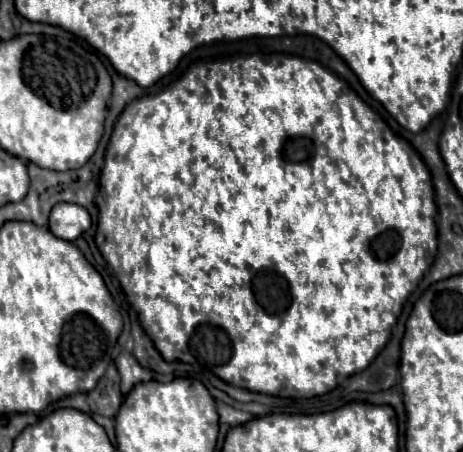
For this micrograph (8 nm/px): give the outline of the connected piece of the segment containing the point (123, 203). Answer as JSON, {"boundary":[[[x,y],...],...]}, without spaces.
{"boundary":[[[246,55],[246,57],[228,59],[228,61],[206,61],[206,63],[198,61],[188,69],[188,73],[182,75],[176,82],[160,92],[154,95],[144,95],[144,97],[132,101],[130,105],[126,105],[114,125],[110,145],[108,145],[106,157],[104,157],[104,169],[100,173],[100,191],[96,195],[96,205],[98,205],[100,216],[98,217],[95,239],[98,249],[102,257],[108,261],[108,265],[112,267],[128,301],[138,311],[138,317],[144,317],[144,319],[140,319],[140,323],[166,361],[184,361],[184,363],[206,365],[222,381],[236,385],[236,387],[242,387],[242,389],[248,389],[248,391],[258,391],[258,393],[268,393],[268,395],[278,395],[278,397],[292,397],[292,399],[308,399],[308,397],[324,395],[324,393],[332,391],[340,379],[366,369],[368,363],[380,353],[380,349],[386,345],[386,341],[390,337],[392,325],[396,323],[398,311],[402,311],[406,297],[416,289],[424,271],[430,267],[430,263],[436,257],[436,247],[438,247],[436,221],[434,221],[436,219],[436,203],[434,203],[434,189],[432,189],[430,171],[424,165],[424,161],[418,159],[418,153],[412,147],[408,147],[408,141],[404,141],[400,135],[396,135],[390,127],[386,129],[386,125],[374,113],[374,109],[370,105],[366,105],[360,99],[360,95],[342,77],[320,67],[318,63],[314,63],[310,59],[282,55],[282,57],[278,57],[278,61],[264,61],[258,55]]]}

